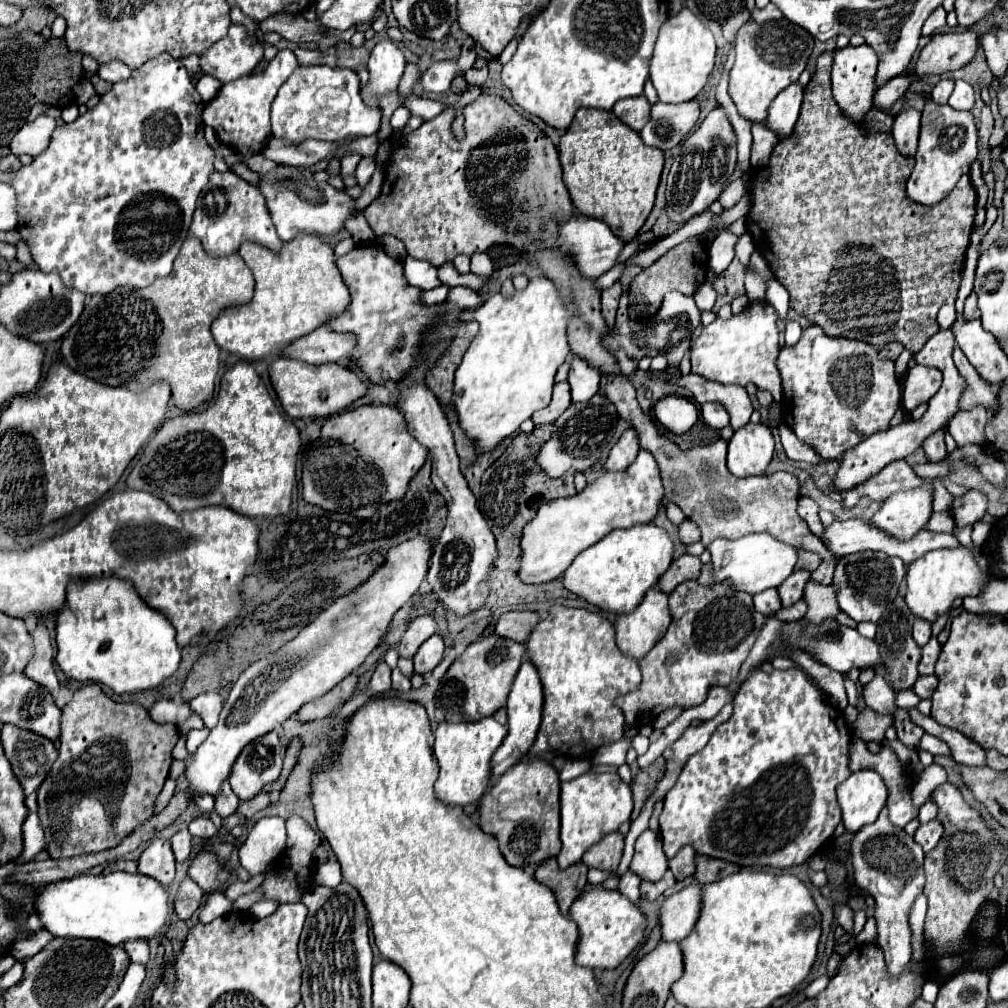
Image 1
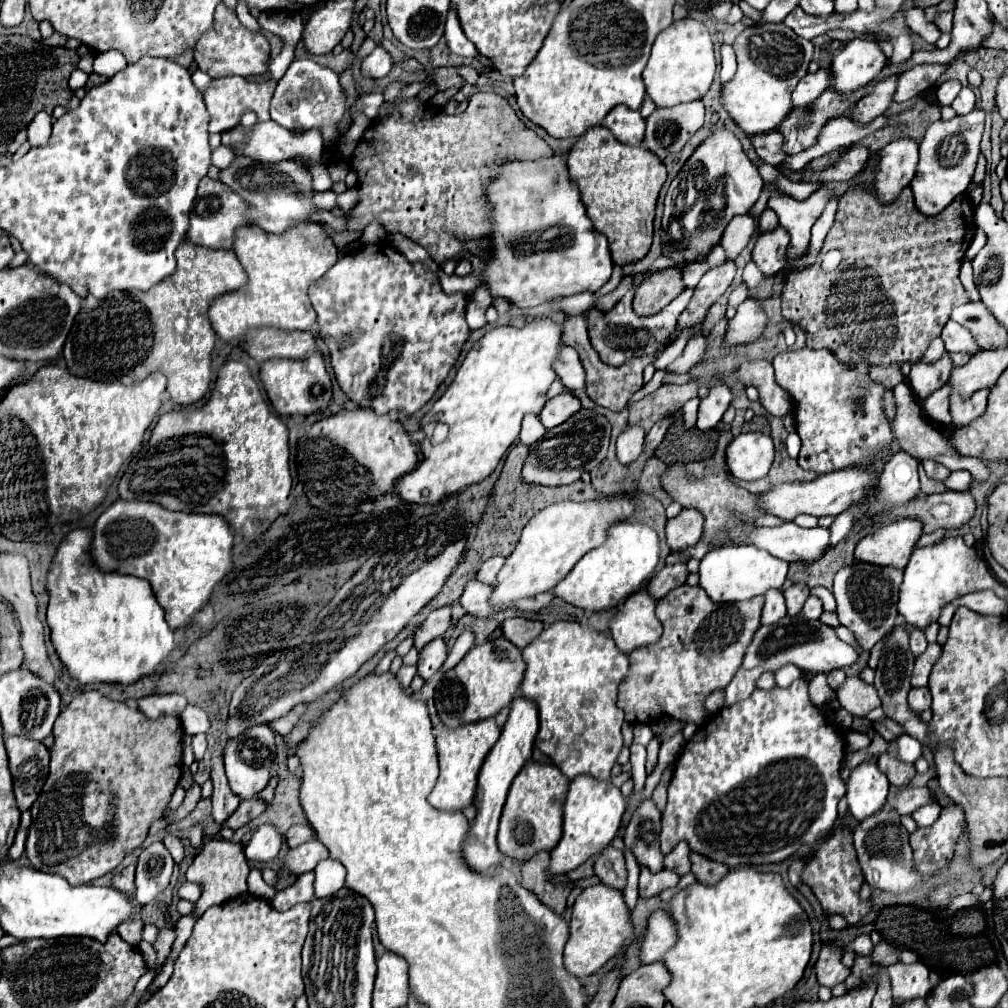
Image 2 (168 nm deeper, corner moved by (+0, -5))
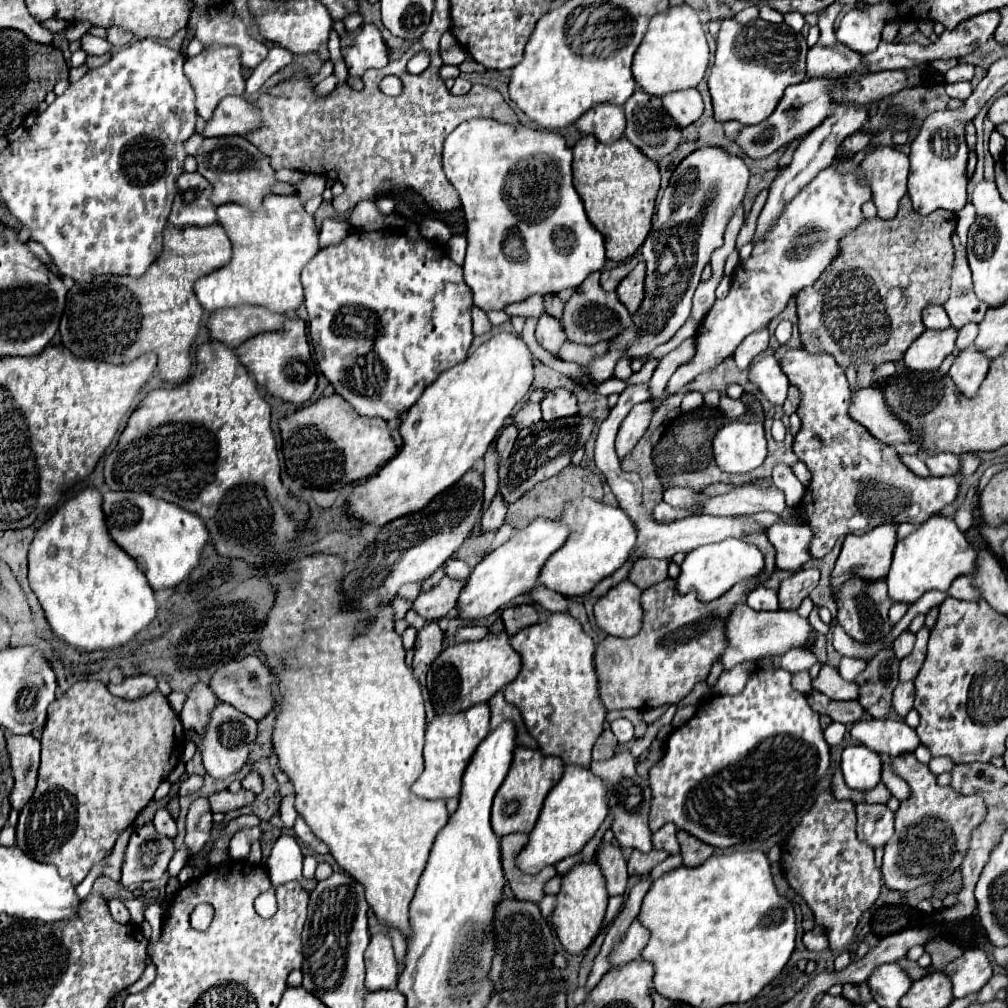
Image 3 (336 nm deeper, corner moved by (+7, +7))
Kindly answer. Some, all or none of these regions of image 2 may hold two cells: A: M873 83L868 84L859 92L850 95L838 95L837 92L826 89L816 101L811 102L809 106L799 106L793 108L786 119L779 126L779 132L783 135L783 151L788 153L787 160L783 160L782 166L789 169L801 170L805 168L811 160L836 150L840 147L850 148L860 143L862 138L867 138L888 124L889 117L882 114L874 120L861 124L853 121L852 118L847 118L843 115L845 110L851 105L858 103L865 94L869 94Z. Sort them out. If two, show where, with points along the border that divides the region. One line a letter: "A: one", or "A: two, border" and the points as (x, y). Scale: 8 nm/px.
A: two, border (842, 115), (831, 118), (820, 129), (816, 141), (812, 145), (802, 151), (789, 155)

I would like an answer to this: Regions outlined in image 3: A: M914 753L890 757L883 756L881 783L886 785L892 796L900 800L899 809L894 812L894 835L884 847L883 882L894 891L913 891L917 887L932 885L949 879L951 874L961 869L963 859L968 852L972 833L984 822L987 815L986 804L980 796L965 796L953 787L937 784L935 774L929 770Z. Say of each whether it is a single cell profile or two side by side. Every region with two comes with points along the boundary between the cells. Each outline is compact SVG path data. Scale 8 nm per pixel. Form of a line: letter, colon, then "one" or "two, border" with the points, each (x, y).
A: two, border (883, 760), (890, 762), (892, 769), (910, 789), (909, 795), (900, 800)

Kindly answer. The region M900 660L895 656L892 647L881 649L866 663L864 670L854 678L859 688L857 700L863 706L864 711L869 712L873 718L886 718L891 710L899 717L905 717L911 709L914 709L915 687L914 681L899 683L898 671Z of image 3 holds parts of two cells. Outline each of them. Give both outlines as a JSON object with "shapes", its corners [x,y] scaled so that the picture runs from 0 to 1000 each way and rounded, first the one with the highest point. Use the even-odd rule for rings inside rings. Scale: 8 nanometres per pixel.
{"shapes":[[[[885,642],[874,644],[847,673],[852,683],[850,694],[866,712],[879,712],[885,704],[885,689],[892,678],[893,655]]],[[[907,676],[890,679],[885,689],[885,704],[887,704],[892,711],[898,711],[904,703],[907,703],[907,695]]]]}

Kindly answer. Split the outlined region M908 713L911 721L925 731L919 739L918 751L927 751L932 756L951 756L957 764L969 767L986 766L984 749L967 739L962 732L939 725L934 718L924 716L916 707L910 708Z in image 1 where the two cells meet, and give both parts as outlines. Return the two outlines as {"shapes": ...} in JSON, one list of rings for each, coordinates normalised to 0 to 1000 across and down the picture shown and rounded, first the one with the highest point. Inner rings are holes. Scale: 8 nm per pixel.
{"shapes":[[[[909,701],[903,702],[901,707],[904,711],[904,715],[916,721],[918,727],[931,731],[931,733],[934,733],[936,737],[940,739],[943,752],[945,752],[949,758],[956,758],[961,761],[978,760],[979,753],[976,743],[968,737],[965,737],[963,733],[959,733],[954,726],[932,719],[927,712],[917,710]]],[[[918,727],[915,729],[915,732],[912,733],[912,738],[910,741],[911,745],[920,745],[925,750],[943,750],[942,742],[938,737],[936,737],[931,731]]]]}

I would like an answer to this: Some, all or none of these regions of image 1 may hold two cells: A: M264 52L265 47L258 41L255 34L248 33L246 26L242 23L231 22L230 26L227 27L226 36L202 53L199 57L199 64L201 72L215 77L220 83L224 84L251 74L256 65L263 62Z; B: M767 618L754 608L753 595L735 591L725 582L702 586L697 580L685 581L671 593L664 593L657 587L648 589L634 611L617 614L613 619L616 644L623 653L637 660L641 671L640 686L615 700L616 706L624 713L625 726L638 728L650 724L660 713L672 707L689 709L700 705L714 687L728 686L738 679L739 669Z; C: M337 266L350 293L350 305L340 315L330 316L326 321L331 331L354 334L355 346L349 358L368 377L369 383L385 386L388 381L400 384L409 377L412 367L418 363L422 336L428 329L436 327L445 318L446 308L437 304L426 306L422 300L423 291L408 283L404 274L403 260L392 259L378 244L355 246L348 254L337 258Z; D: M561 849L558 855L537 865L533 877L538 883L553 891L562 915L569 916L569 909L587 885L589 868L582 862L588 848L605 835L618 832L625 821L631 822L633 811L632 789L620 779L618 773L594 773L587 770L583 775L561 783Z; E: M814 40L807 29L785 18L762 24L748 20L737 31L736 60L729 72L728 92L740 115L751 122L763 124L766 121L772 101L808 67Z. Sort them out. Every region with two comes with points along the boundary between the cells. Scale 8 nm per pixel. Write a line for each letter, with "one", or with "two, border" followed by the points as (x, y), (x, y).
A: one
B: two, border (667, 593), (667, 606), (670, 615), (669, 624), (663, 635), (637, 660)
C: one
D: two, border (556, 858), (557, 865), (560, 868), (566, 868), (570, 864), (581, 860)
E: one

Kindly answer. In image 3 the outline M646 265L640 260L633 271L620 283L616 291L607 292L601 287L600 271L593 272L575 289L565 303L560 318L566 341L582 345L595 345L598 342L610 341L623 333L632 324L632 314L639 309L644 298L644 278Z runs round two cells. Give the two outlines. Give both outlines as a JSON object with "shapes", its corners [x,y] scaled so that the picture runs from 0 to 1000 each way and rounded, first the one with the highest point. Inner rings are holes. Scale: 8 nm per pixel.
{"shapes":[[[[635,258],[630,263],[628,269],[622,273],[611,287],[614,299],[621,304],[622,309],[628,312],[634,307],[639,296],[639,276],[640,276],[641,263],[639,259]]],[[[595,269],[588,270],[570,287],[570,290],[561,301],[556,315],[557,324],[562,338],[577,342],[590,342],[593,339],[605,338],[618,330],[627,321],[627,312],[618,304],[611,289],[602,290],[596,285]]]]}

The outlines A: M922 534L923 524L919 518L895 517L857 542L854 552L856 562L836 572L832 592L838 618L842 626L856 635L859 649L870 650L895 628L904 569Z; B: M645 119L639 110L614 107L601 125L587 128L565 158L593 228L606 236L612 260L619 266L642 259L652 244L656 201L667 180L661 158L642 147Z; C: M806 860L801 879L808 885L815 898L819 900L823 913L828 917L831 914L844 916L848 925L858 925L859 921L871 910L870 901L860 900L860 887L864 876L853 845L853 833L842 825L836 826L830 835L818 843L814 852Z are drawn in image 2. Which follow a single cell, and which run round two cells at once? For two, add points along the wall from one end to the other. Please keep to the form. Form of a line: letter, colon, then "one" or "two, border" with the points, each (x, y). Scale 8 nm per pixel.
A: two, border (856, 559), (870, 561), (877, 565), (894, 565), (903, 569)
B: two, border (601, 125), (605, 125), (624, 144), (631, 146), (641, 145)
C: one

